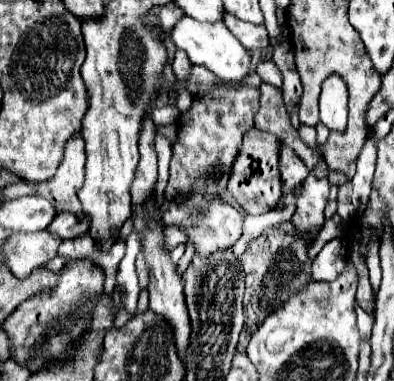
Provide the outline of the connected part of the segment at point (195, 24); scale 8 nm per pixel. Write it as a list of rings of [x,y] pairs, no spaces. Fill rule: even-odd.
[[[182,17],[170,31],[170,39],[174,41],[176,49],[186,51],[192,65],[204,65],[210,71],[214,71],[222,81],[240,81],[248,75],[250,65],[250,53],[240,45],[240,41],[228,31],[228,27],[220,21],[208,23],[208,21],[196,21],[192,17]]]

